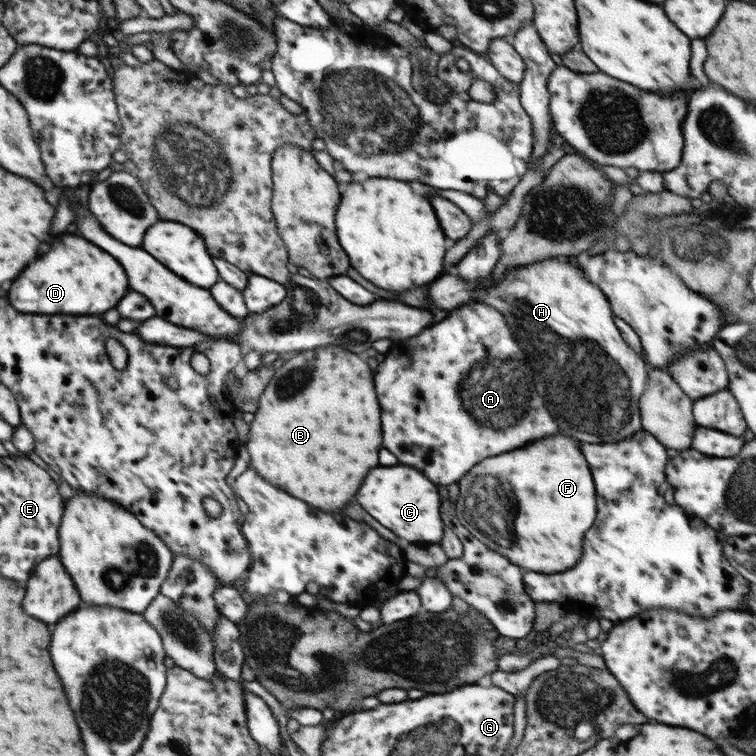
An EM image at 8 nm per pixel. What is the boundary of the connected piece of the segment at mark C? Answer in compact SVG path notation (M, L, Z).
M378 466L366 476L356 500L372 518L408 542L429 545L442 540L445 526L440 518L440 494L420 470L404 466Z

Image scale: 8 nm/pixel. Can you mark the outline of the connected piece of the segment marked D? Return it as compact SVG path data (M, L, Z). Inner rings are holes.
M64 234L52 242L50 250L40 260L36 260L36 264L32 264L32 268L24 270L24 276L20 276L20 280L14 280L14 284L8 292L8 298L20 312L25 313L102 316L107 310L114 308L126 292L128 292L126 272L116 262L116 258L112 258L108 252L104 252L102 248L98 248L96 244L92 244L80 236Z

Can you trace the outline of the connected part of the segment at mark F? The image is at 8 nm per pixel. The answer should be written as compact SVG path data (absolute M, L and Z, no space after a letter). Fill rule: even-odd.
M562 433L562 436L550 436L526 448L518 448L514 452L484 458L460 479L460 493L455 508L458 520L472 536L494 552L508 558L512 564L524 568L524 572L542 572L542 574L564 572L572 568L584 552L582 540L596 516L596 494L590 468L580 448L572 440L574 439ZM504 518L508 524L502 532L500 526L504 524Z

